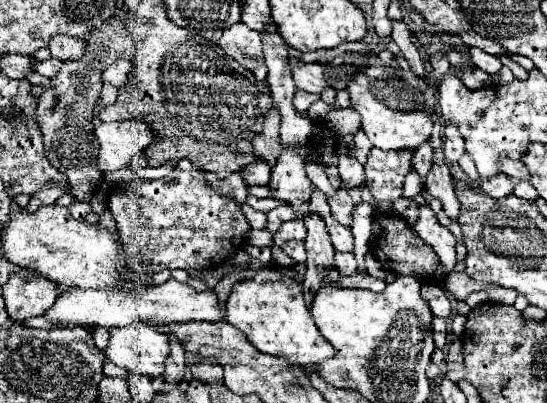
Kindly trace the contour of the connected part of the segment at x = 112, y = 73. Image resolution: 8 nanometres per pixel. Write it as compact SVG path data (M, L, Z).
M117 59L117 63L113 63L111 67L107 67L103 71L103 81L111 83L115 87L123 85L125 79L127 79L127 75L129 75L129 71L131 71L131 65L133 65L131 59Z

